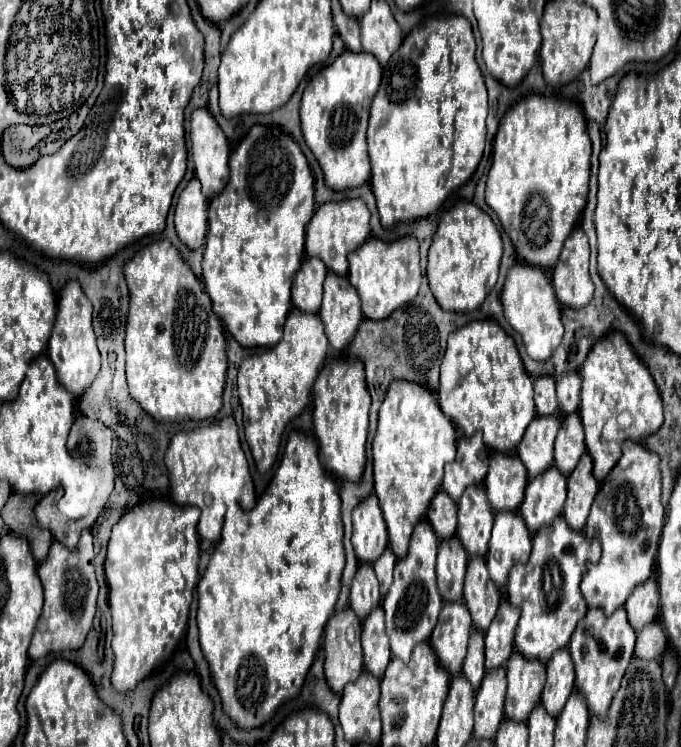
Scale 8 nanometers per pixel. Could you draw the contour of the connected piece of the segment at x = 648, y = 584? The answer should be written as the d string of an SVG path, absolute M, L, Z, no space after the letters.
M654 578L642 582L634 592L628 596L624 604L628 612L628 622L634 628L634 632L640 632L646 624L654 622L660 612L660 600L658 600L658 582Z

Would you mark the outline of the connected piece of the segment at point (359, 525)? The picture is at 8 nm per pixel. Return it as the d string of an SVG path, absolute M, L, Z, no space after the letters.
M374 492L366 500L362 500L358 508L354 508L352 524L354 524L352 544L354 544L354 552L358 560L374 562L388 546L386 522Z

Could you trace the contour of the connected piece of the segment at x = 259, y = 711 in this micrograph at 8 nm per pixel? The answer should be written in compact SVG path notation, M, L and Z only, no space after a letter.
M294 430L284 446L280 466L256 506L252 510L242 510L238 502L228 506L222 538L198 582L200 648L222 696L224 712L240 728L252 730L264 724L282 702L298 696L324 626L334 612L342 568L344 528L338 484L322 468L314 436Z

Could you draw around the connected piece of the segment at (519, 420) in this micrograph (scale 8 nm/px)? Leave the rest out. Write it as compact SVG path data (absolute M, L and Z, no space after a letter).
M476 320L450 334L440 370L438 404L466 436L482 432L490 450L516 450L530 420L536 416L532 376L526 372L514 340L496 320Z

